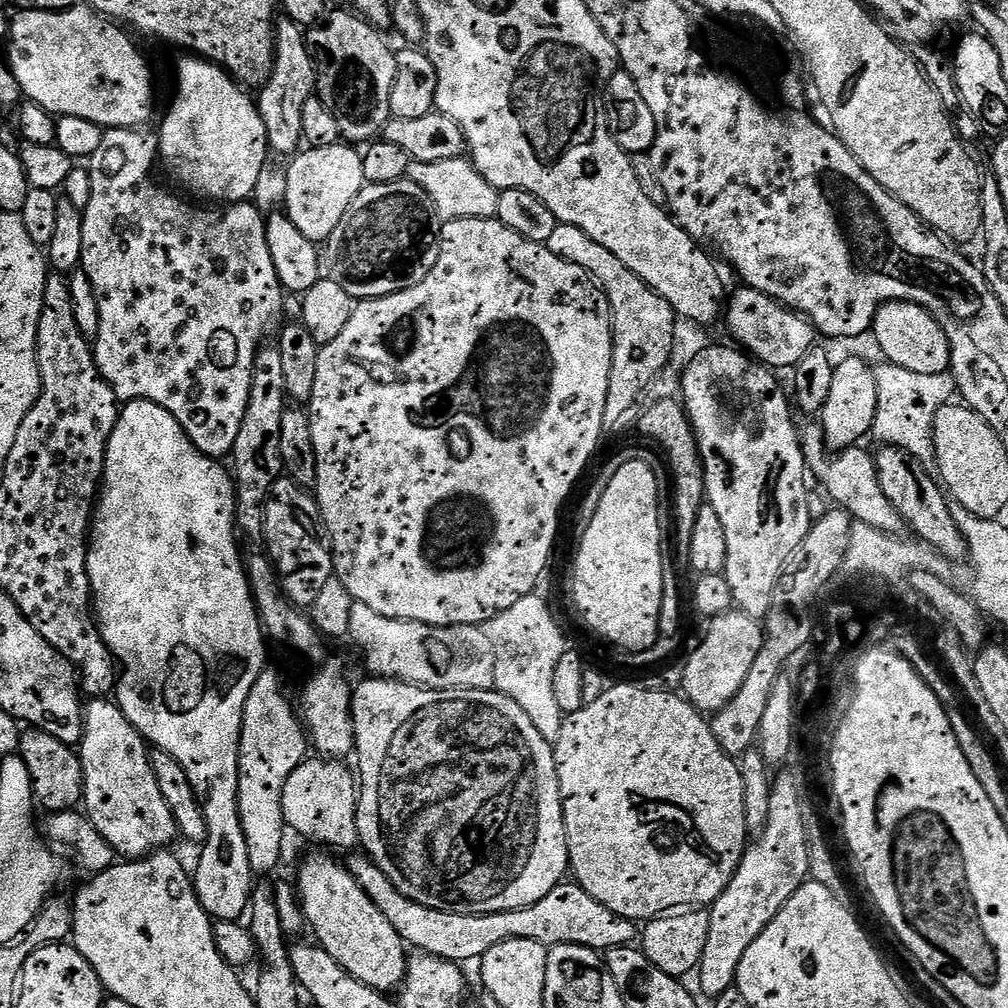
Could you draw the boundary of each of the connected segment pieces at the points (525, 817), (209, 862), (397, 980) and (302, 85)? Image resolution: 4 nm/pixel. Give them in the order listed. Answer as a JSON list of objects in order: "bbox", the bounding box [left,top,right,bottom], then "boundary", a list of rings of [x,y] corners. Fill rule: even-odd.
[{"bbox":[352,678,570,914],"boundary":[[[395,678],[367,679],[362,681],[360,685],[357,683],[352,693],[352,729],[356,731],[357,740],[364,740],[364,732],[368,732],[368,736],[376,736],[376,740],[388,740],[388,745],[390,745],[386,749],[386,760],[382,764],[380,785],[378,786],[379,829],[381,841],[384,844],[381,848],[376,848],[376,856],[380,856],[380,864],[384,864],[386,878],[390,878],[390,882],[394,882],[396,889],[402,894],[406,894],[406,898],[410,898],[422,906],[430,906],[434,910],[442,910],[443,912],[474,912],[477,914],[505,912],[506,910],[518,910],[526,906],[534,906],[534,902],[546,898],[546,894],[550,894],[550,890],[554,890],[554,886],[558,886],[570,872],[568,839],[564,825],[564,800],[560,797],[560,783],[556,773],[556,754],[553,745],[546,738],[542,738],[542,734],[538,734],[538,730],[530,722],[526,710],[522,710],[522,706],[518,706],[518,702],[514,702],[514,698],[510,698],[506,693],[499,690],[446,690],[444,692],[441,688],[422,688],[418,684],[405,684],[404,681]]]},{"bbox":[88,400,266,921],"boundary":[[[130,400],[120,409],[120,417],[114,426],[114,434],[110,434],[108,451],[104,454],[104,475],[98,499],[90,521],[90,539],[88,542],[88,584],[92,587],[92,603],[94,615],[100,629],[100,636],[118,665],[118,683],[114,689],[114,699],[120,705],[122,714],[138,730],[140,735],[152,748],[166,750],[186,770],[186,778],[190,778],[190,786],[194,786],[194,794],[202,806],[202,814],[206,818],[206,838],[199,849],[200,861],[194,868],[196,897],[208,911],[213,921],[239,921],[243,912],[249,911],[254,887],[254,873],[247,853],[246,834],[240,825],[239,816],[239,742],[240,730],[243,726],[243,708],[250,697],[251,688],[266,668],[264,663],[264,644],[266,633],[260,626],[260,616],[256,613],[256,600],[252,597],[252,585],[248,583],[245,561],[240,561],[240,548],[236,545],[238,527],[236,523],[236,485],[229,469],[213,457],[202,454],[190,442],[190,438],[182,430],[182,426],[162,406],[149,400]]]},{"bbox":[298,856,409,994],"boundary":[[[328,856],[310,857],[300,868],[298,897],[307,927],[316,931],[319,947],[326,949],[358,982],[374,991],[388,994],[391,988],[399,989],[409,961],[404,956],[404,940],[343,863],[335,864]]]},{"bbox":[258,15,318,154],"boundary":[[[281,15],[275,21],[276,61],[272,64],[272,77],[258,92],[258,107],[262,114],[262,122],[266,126],[268,147],[273,153],[288,152],[287,154],[292,154],[301,147],[304,138],[302,109],[317,91],[318,69],[313,55],[308,52],[305,35],[305,29],[301,25],[295,24],[288,16]]]}]

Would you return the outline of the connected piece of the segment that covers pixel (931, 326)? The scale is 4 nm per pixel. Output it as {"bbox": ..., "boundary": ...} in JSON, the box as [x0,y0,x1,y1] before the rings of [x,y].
{"bbox":[871,300,952,374],"boundary":[[[904,300],[881,303],[876,310],[871,335],[876,336],[877,346],[884,351],[883,359],[894,366],[902,366],[902,370],[914,370],[914,374],[942,374],[952,367],[952,351],[942,326],[926,309],[916,304],[907,304]]]}

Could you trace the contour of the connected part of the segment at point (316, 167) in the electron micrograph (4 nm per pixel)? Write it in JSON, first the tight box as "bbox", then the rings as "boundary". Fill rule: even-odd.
{"bbox":[284,142,364,242],"boundary":[[[344,142],[325,148],[309,147],[304,150],[308,152],[301,151],[293,155],[292,165],[287,165],[288,185],[284,200],[286,215],[313,242],[327,242],[330,234],[334,234],[334,226],[342,222],[342,214],[346,214],[350,202],[354,202],[356,195],[364,189],[364,158],[352,148],[355,147]]]}

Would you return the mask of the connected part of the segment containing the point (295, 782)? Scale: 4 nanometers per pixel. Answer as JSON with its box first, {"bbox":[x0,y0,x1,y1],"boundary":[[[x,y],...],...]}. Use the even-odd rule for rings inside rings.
{"bbox":[281,758,359,848],"boundary":[[[308,758],[290,774],[283,788],[281,806],[285,825],[308,840],[336,848],[359,845],[355,822],[357,789],[353,775],[341,761]]]}

